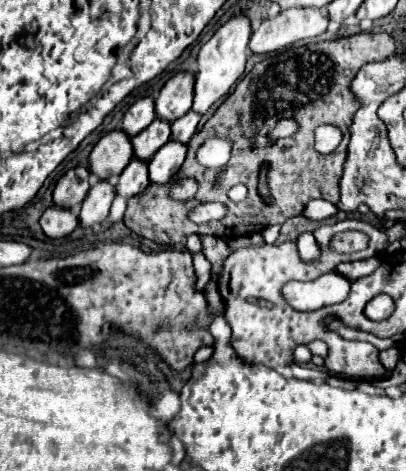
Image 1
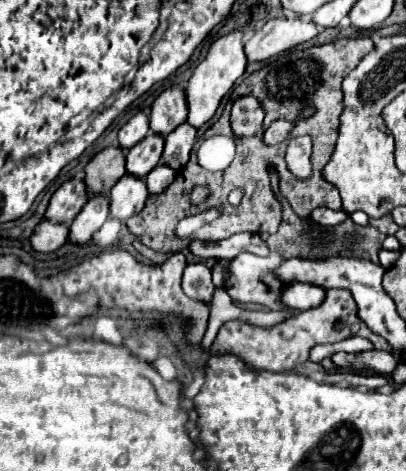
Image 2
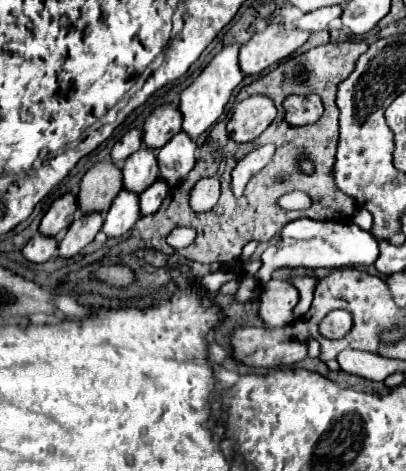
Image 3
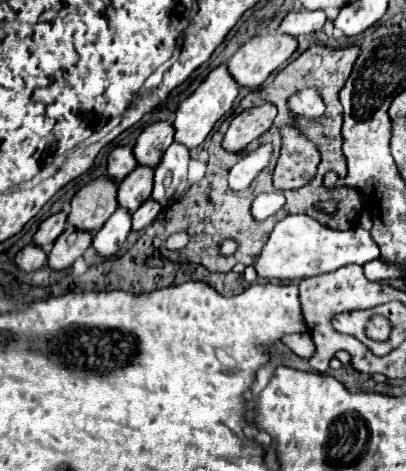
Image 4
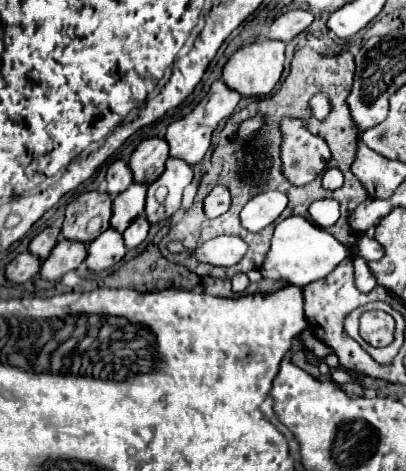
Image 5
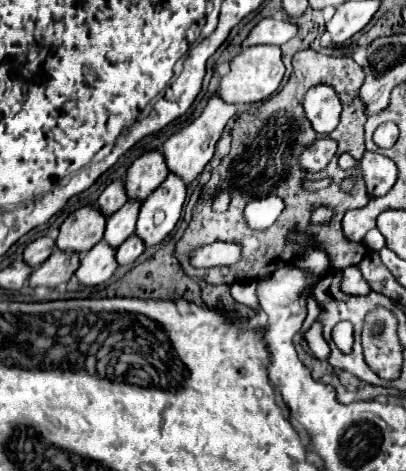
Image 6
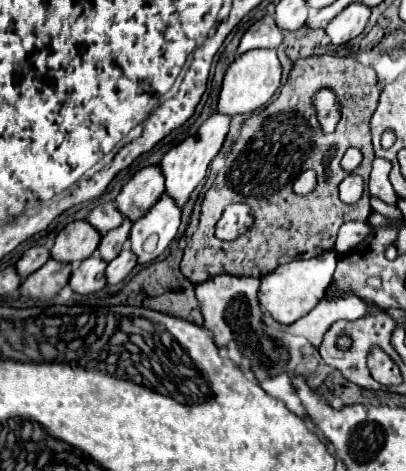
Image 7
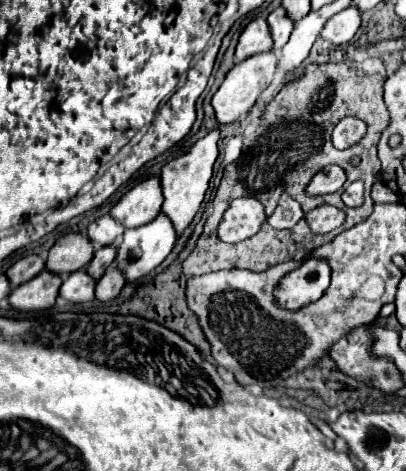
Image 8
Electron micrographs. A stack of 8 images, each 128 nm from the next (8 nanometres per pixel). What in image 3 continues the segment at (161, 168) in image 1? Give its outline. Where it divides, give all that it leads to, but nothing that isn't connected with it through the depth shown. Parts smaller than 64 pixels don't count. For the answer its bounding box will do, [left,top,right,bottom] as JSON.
[140,180,168,216]

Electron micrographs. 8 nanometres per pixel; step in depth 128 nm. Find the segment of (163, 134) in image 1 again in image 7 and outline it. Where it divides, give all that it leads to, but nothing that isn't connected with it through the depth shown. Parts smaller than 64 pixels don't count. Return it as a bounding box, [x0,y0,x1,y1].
[98,218,132,262]

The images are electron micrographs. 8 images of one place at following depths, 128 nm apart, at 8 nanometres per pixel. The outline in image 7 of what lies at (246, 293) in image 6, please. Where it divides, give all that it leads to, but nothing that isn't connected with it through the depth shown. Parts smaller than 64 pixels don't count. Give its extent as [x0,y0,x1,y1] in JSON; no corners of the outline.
[263,296,368,348]

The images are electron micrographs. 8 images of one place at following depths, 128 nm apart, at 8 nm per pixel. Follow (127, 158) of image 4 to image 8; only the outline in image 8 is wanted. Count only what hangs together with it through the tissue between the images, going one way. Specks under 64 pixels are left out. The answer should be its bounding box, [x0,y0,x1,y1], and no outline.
[88,214,124,248]

